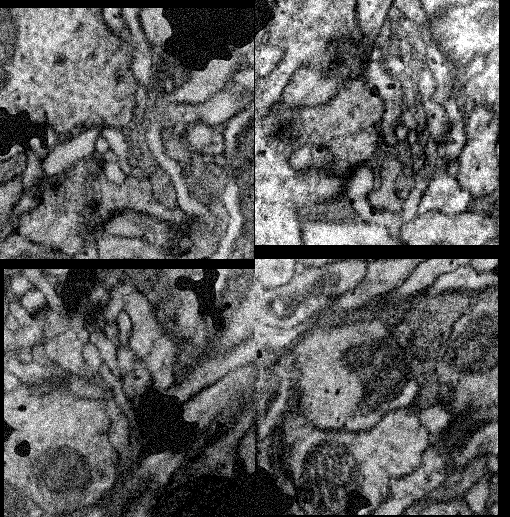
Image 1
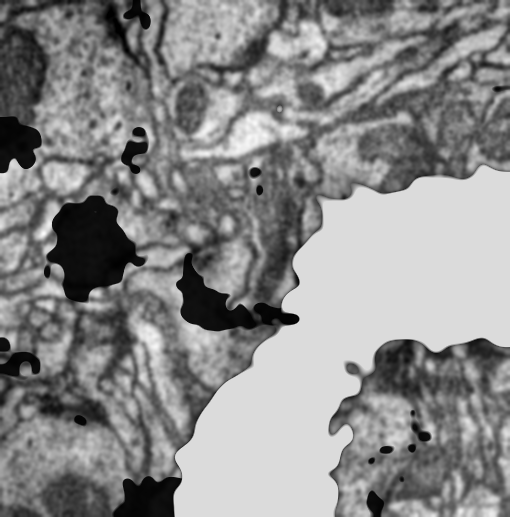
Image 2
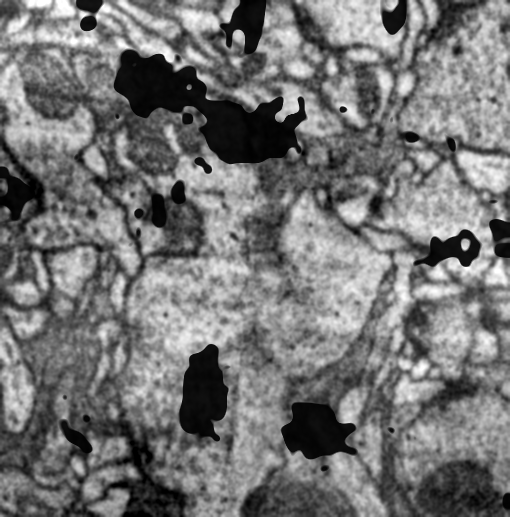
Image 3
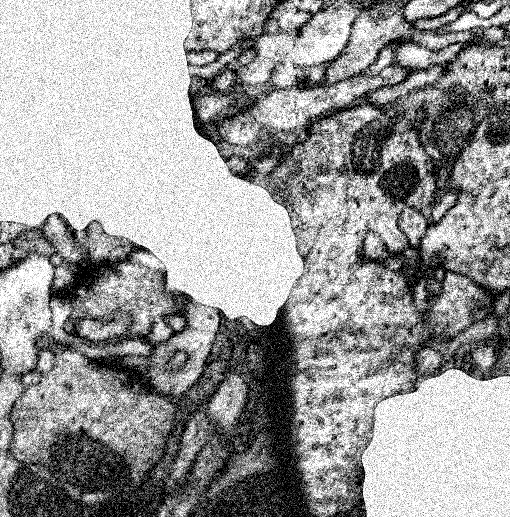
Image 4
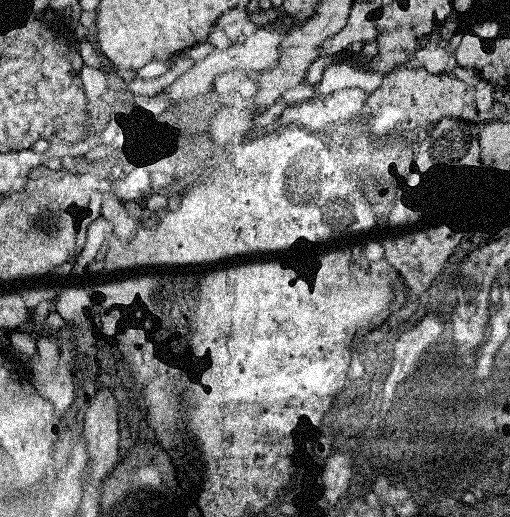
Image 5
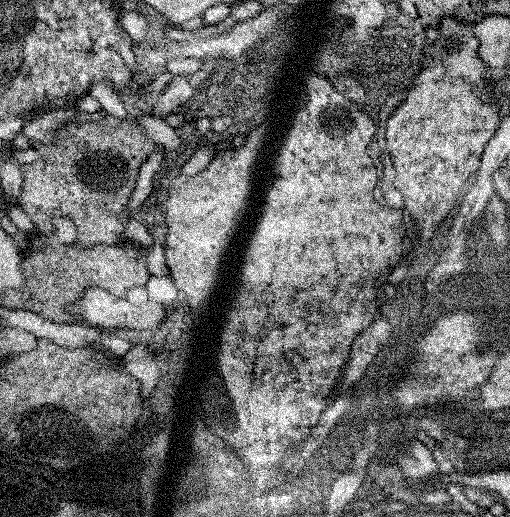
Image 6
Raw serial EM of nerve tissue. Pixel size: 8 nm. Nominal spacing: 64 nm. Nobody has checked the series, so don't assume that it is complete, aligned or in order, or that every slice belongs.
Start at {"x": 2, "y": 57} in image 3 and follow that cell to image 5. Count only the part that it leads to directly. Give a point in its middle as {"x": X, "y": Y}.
{"x": 484, "y": 93}

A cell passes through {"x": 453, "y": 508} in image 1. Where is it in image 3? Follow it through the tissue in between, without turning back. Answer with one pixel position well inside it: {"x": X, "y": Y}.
{"x": 70, "y": 270}

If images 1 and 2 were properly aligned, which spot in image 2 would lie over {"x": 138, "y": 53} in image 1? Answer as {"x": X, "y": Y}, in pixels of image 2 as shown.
{"x": 160, "y": 87}

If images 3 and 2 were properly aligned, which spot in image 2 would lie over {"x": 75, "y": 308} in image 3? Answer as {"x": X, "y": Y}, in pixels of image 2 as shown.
{"x": 463, "y": 350}

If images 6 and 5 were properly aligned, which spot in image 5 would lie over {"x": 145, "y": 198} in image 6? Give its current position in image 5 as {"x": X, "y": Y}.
{"x": 82, "y": 255}

